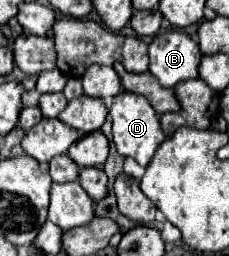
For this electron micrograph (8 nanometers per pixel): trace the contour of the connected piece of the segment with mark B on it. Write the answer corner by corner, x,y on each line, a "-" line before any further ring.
171,30
149,44
149,70
161,86
173,88
181,80
197,78
199,46
183,32

